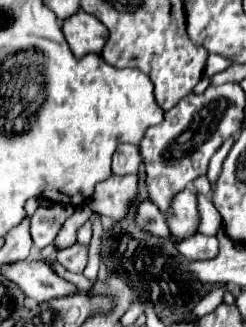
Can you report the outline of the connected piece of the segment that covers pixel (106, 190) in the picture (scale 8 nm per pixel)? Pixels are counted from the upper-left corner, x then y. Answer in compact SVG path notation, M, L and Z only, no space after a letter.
M110 175L106 181L96 185L90 199L90 209L112 219L124 219L138 197L138 177L136 175Z

